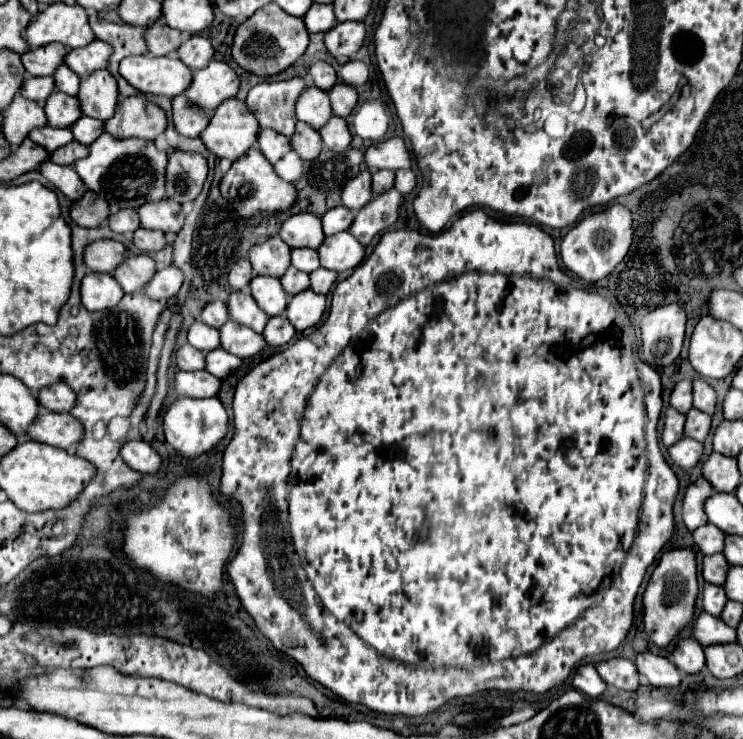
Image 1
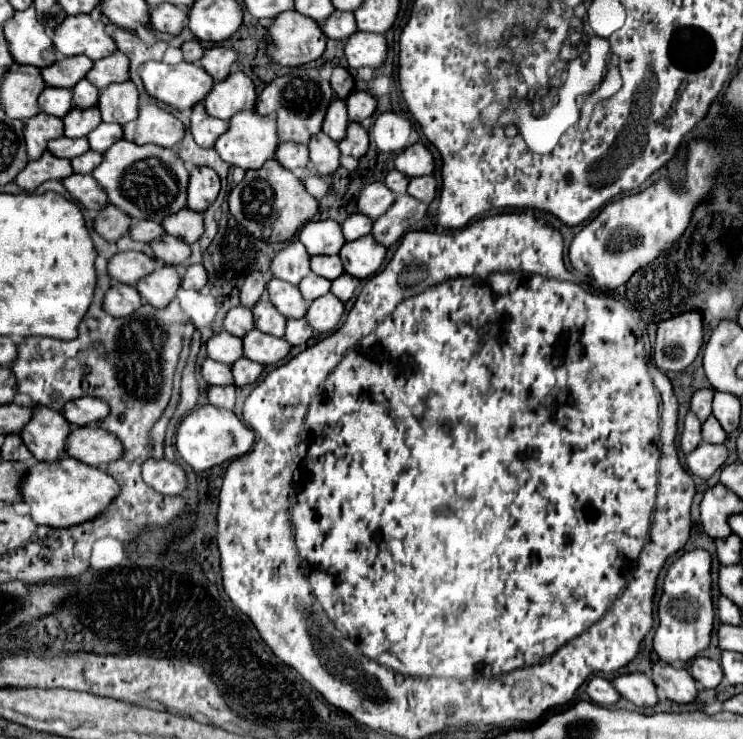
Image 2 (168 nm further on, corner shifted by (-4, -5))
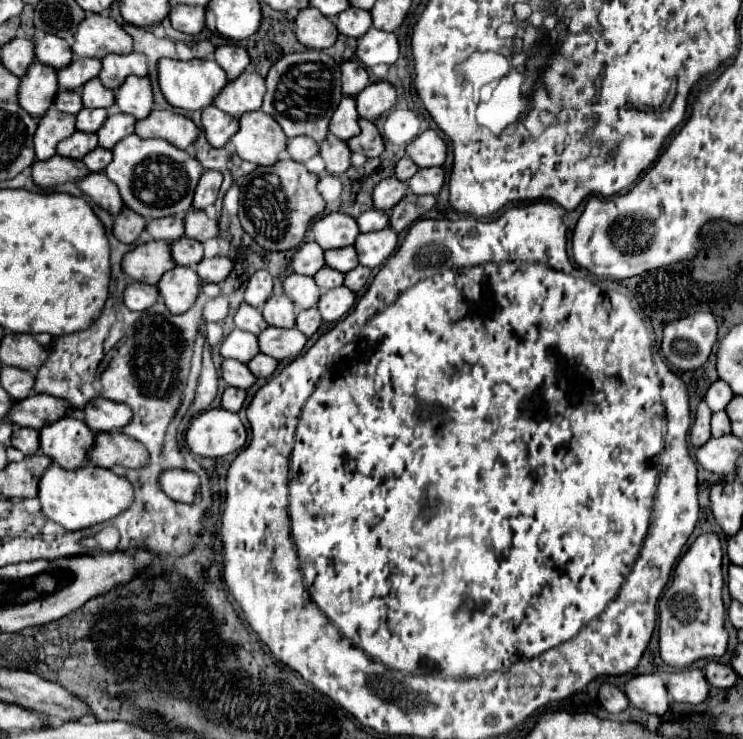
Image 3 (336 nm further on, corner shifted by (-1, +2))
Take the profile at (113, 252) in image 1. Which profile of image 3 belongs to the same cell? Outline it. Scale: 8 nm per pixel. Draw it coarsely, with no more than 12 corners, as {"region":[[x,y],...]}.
{"region":[[152,240],[122,258],[130,280],[156,284],[174,268],[170,244]]}

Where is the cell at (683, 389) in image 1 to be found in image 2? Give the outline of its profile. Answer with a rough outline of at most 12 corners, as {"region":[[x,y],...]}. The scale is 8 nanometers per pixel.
{"region":[[701,389],[691,399],[691,411],[705,421],[711,415],[713,389]]}

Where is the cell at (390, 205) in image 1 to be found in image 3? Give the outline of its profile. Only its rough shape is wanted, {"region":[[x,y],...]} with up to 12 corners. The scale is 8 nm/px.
{"region":[[406,194],[390,212],[390,228],[406,230],[436,204],[434,196]]}

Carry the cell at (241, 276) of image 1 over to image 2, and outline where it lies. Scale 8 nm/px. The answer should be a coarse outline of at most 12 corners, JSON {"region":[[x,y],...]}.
{"region":[[259,271],[241,287],[241,305],[253,307],[267,285]]}

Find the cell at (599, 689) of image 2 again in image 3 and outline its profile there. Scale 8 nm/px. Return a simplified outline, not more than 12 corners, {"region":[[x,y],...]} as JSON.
{"region":[[604,682],[598,702],[618,714],[628,706],[626,694],[618,686]]}

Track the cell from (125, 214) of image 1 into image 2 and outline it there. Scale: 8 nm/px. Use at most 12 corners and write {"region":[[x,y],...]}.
{"region":[[133,223],[129,235],[135,241],[151,243],[167,235],[161,223]]}

